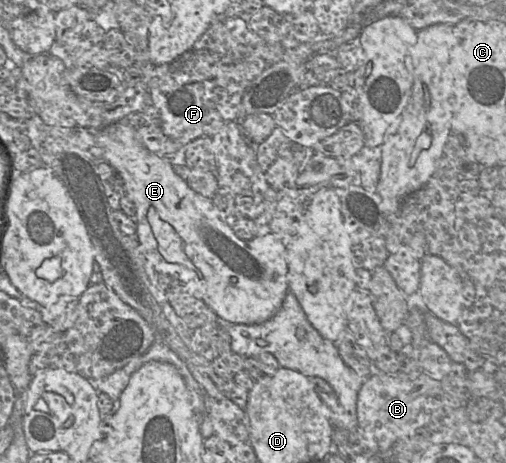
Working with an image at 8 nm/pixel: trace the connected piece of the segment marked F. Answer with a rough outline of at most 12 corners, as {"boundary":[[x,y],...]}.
{"boundary":[[217,17],[145,87],[180,146],[242,119],[286,50]]}

